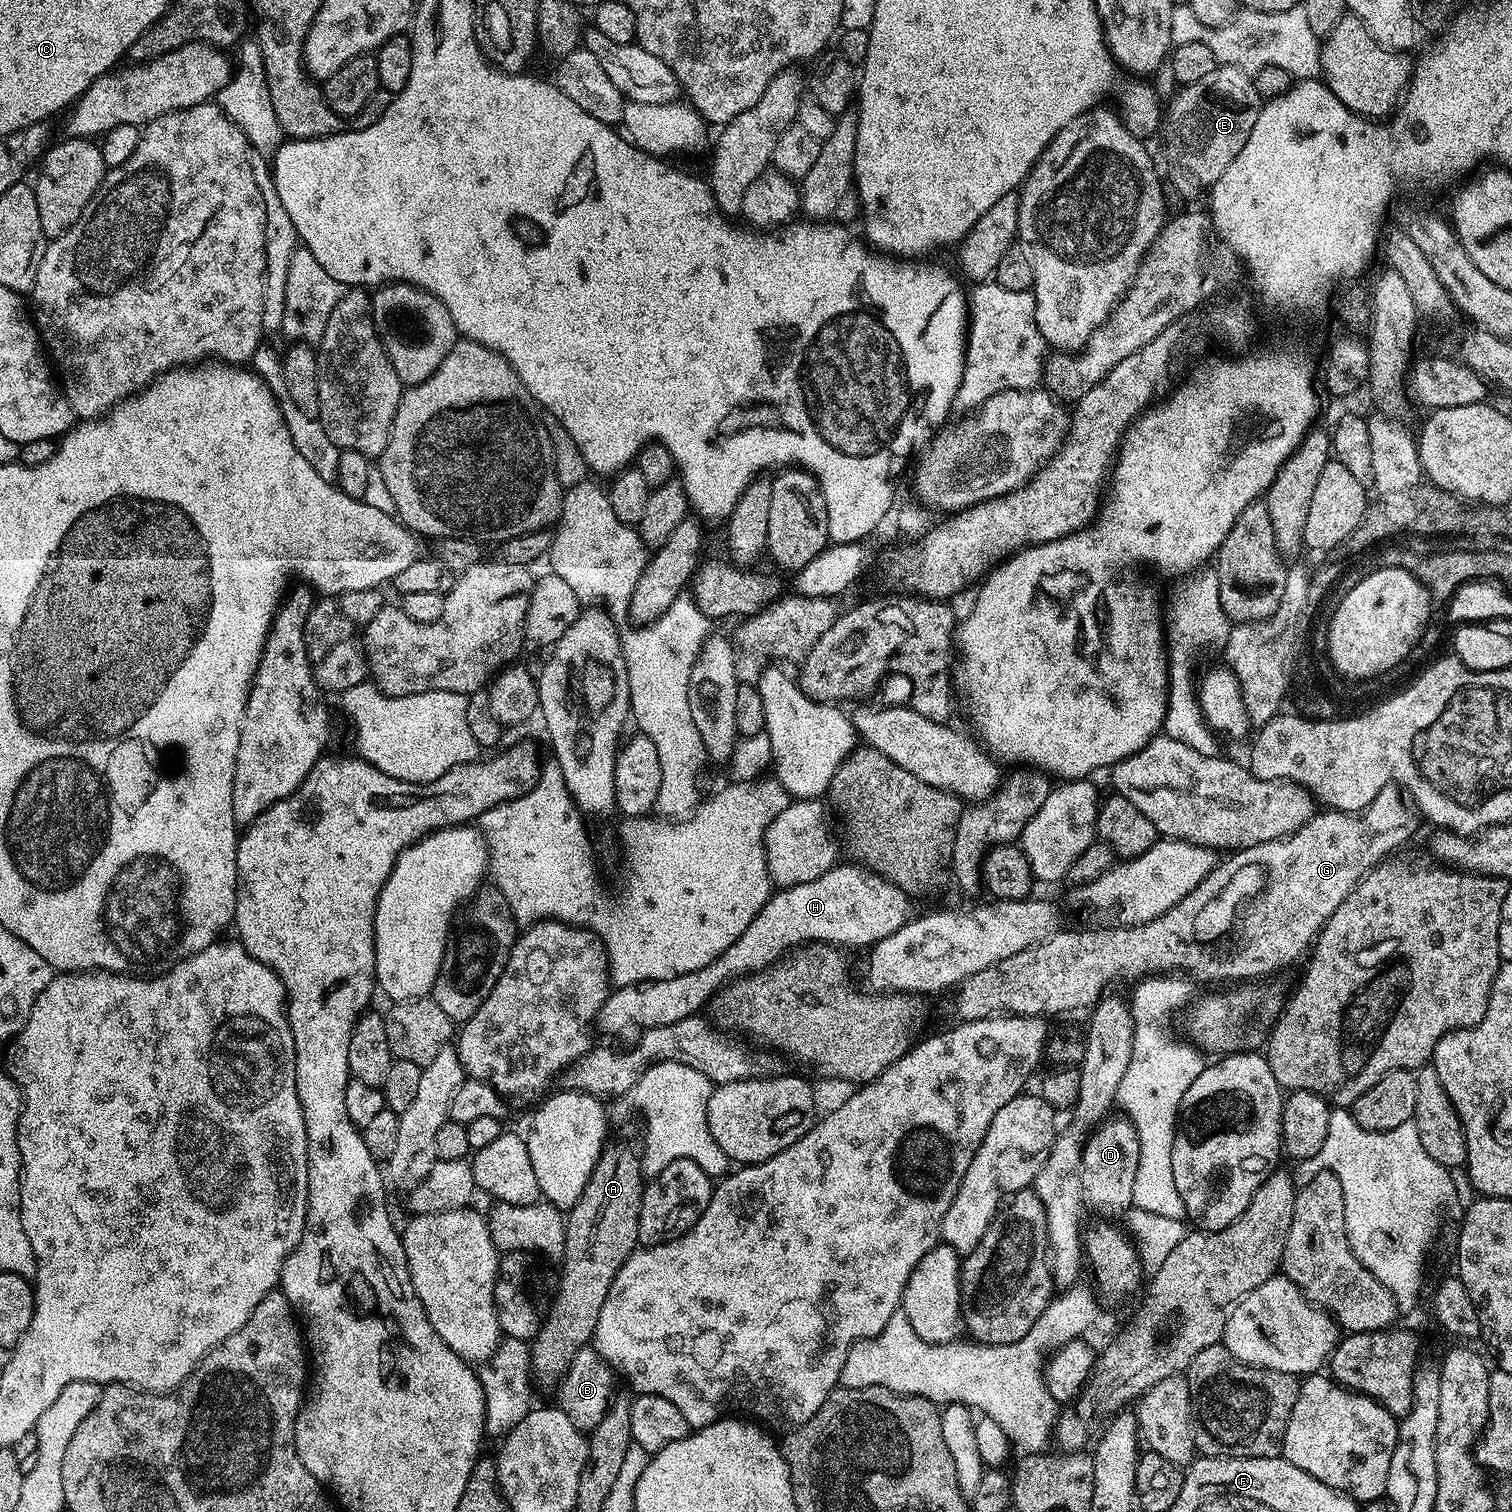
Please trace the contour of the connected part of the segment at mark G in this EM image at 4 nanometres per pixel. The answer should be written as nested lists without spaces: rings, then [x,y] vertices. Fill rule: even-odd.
[[[1389,786],[1380,791],[1374,798],[1374,802],[1370,802],[1370,806],[1366,806],[1361,812],[1338,812],[1335,810],[1320,810],[1315,816],[1310,818],[1310,822],[1306,822],[1306,826],[1302,826],[1294,834],[1290,834],[1286,838],[1278,838],[1270,842],[1262,842],[1258,846],[1250,846],[1249,848],[1241,848],[1233,851],[1231,854],[1217,863],[1216,868],[1210,874],[1206,874],[1206,878],[1202,878],[1202,882],[1198,882],[1198,886],[1194,886],[1194,890],[1190,890],[1190,894],[1186,894],[1186,898],[1182,898],[1182,902],[1178,902],[1170,910],[1166,910],[1164,914],[1153,920],[1146,921],[1144,924],[1121,924],[1117,923],[1116,928],[1084,928],[1081,932],[1063,932],[1057,930],[1048,936],[1042,942],[1038,942],[1034,946],[1030,946],[1026,950],[1018,950],[1018,954],[1010,954],[1010,958],[1002,958],[1002,962],[994,962],[994,966],[986,966],[986,970],[978,970],[978,974],[974,974],[968,980],[964,980],[955,989],[956,995],[956,1012],[960,1015],[961,1021],[965,1020],[981,1020],[987,1016],[998,1016],[1007,1014],[1009,1016],[1043,1016],[1045,1018],[1053,1018],[1059,1012],[1072,1012],[1075,1008],[1091,1009],[1101,996],[1109,991],[1108,988],[1115,982],[1119,976],[1125,976],[1126,979],[1135,981],[1137,978],[1143,978],[1149,974],[1160,974],[1165,970],[1175,970],[1180,974],[1187,974],[1189,977],[1200,980],[1236,980],[1232,982],[1252,982],[1255,976],[1268,976],[1271,972],[1276,972],[1279,968],[1284,968],[1287,964],[1292,963],[1300,956],[1303,957],[1309,951],[1310,945],[1320,935],[1320,930],[1324,923],[1332,917],[1334,910],[1338,910],[1338,906],[1342,906],[1351,892],[1356,889],[1361,878],[1365,876],[1371,868],[1376,867],[1381,860],[1387,860],[1393,855],[1395,848],[1400,848],[1412,835],[1416,832],[1416,820],[1418,821],[1418,812],[1415,807],[1406,799],[1405,793],[1399,787]]]

